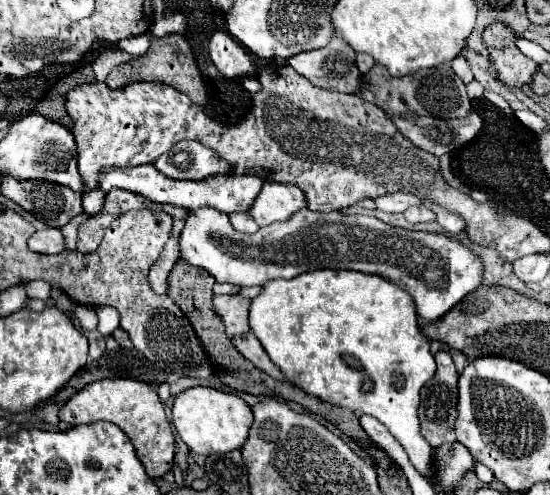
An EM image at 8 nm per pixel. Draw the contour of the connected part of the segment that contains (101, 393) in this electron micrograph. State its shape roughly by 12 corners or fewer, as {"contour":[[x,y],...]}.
{"contour":[[128,378],[84,386],[60,420],[120,426],[150,478],[172,468],[156,390]]}

